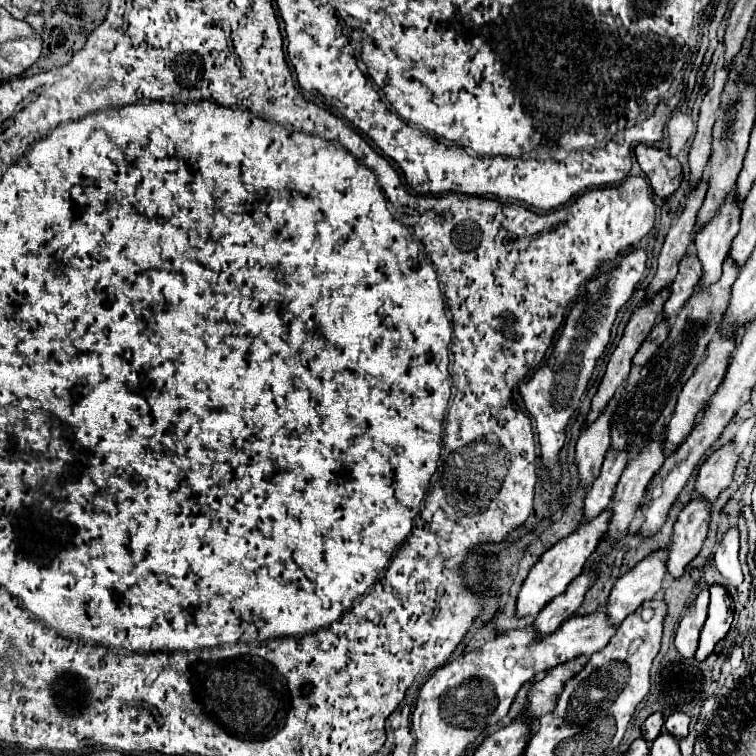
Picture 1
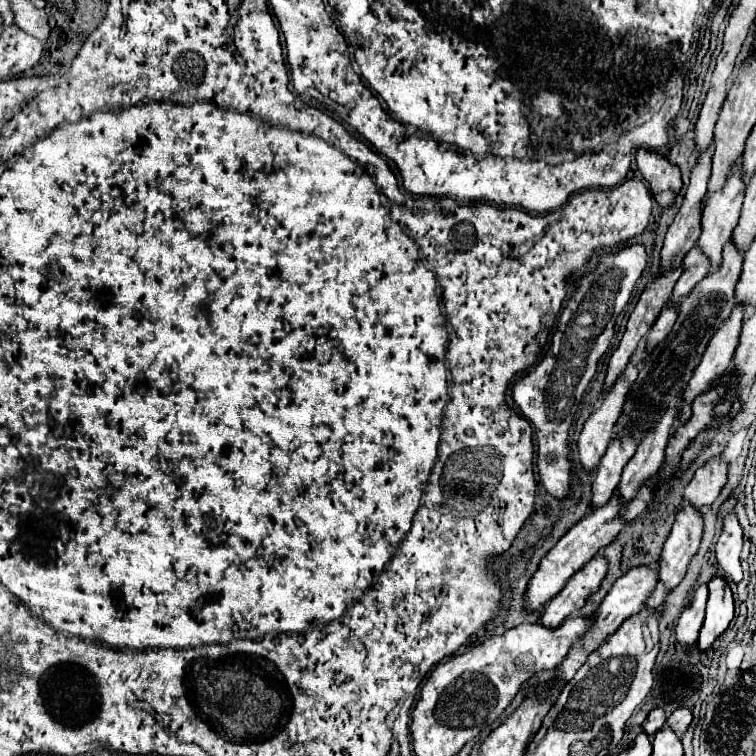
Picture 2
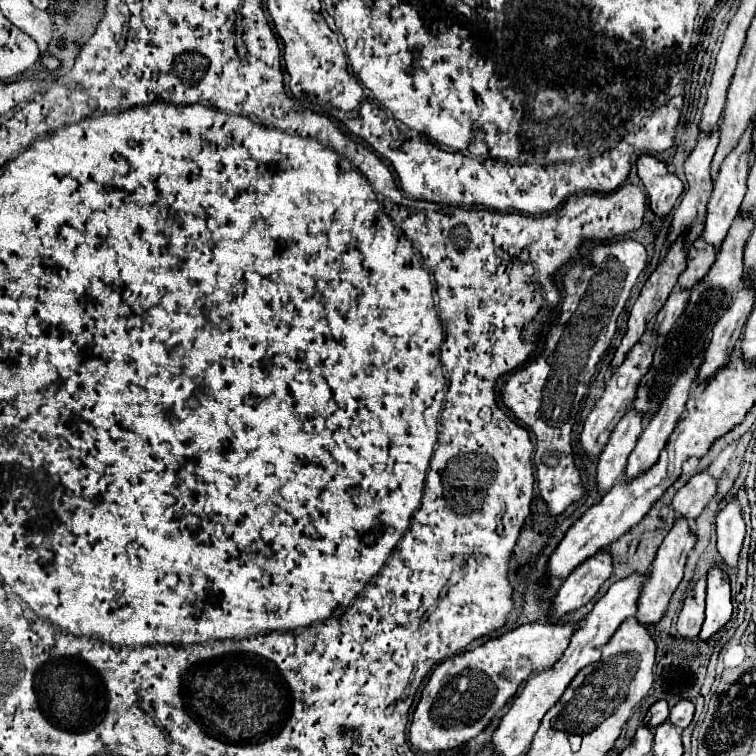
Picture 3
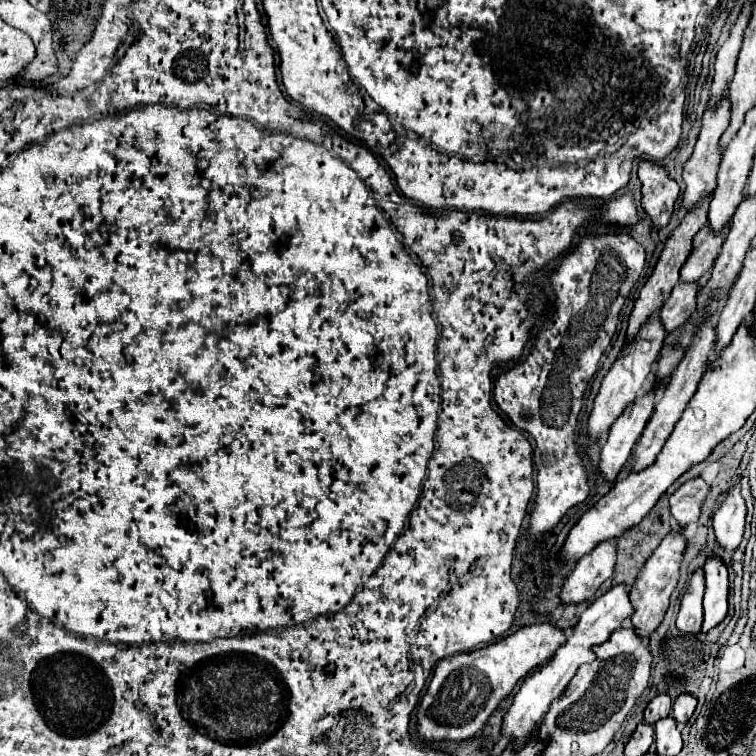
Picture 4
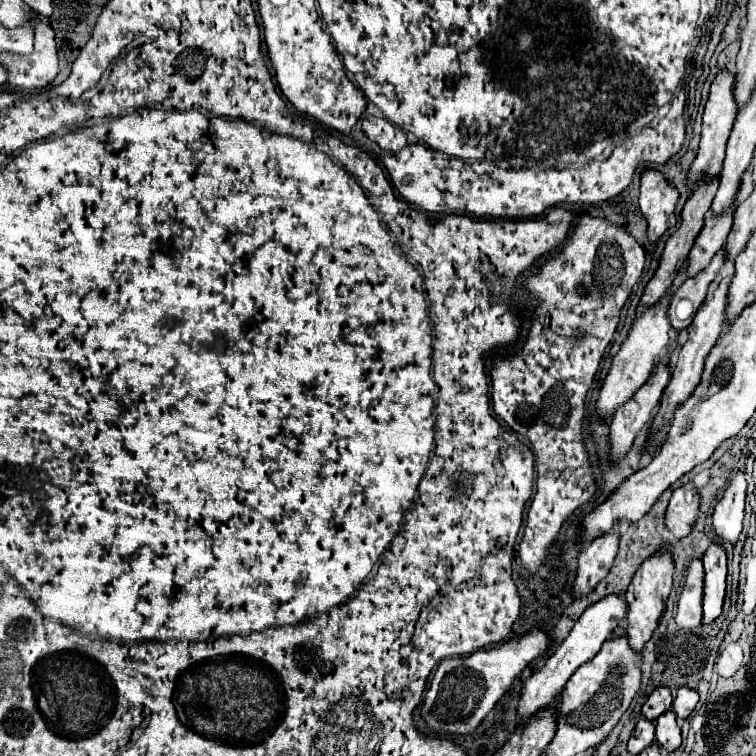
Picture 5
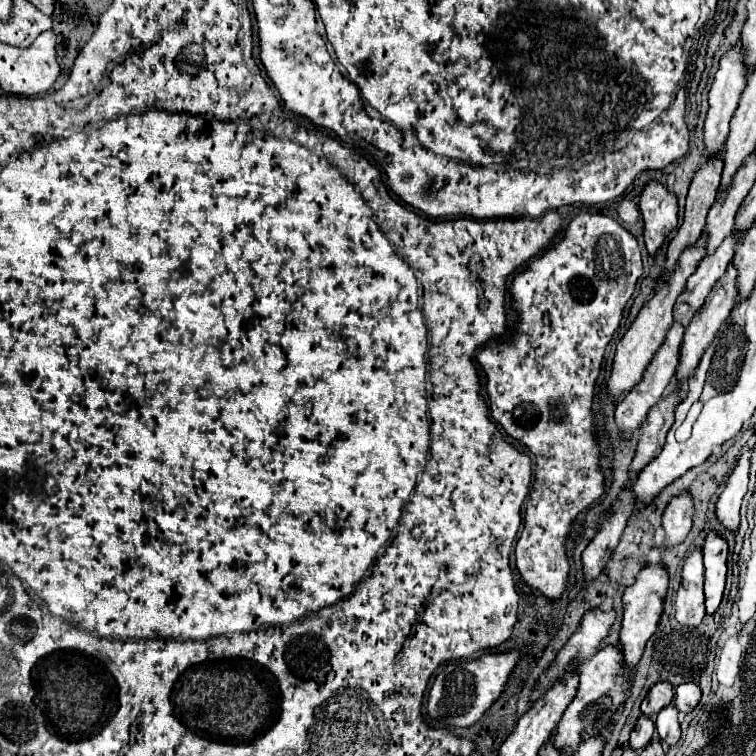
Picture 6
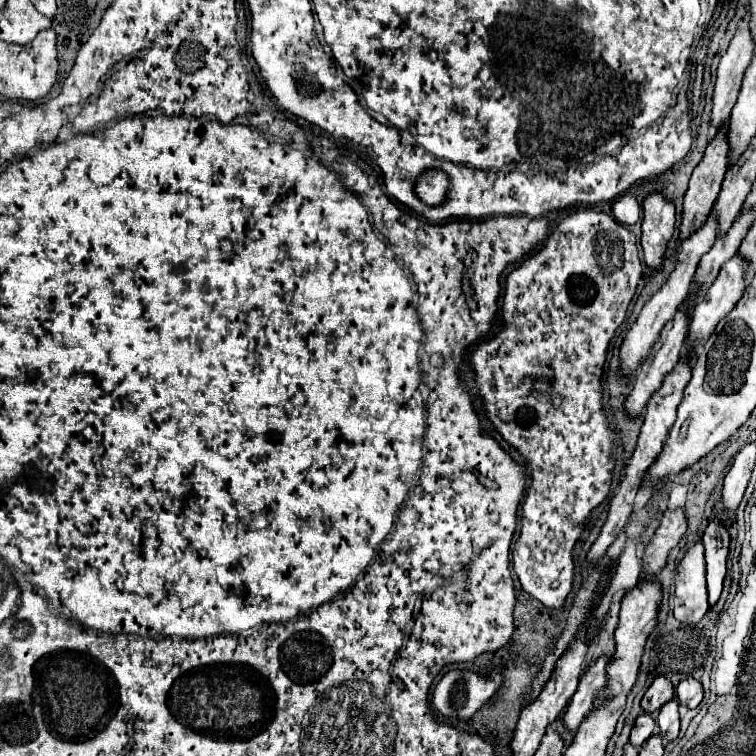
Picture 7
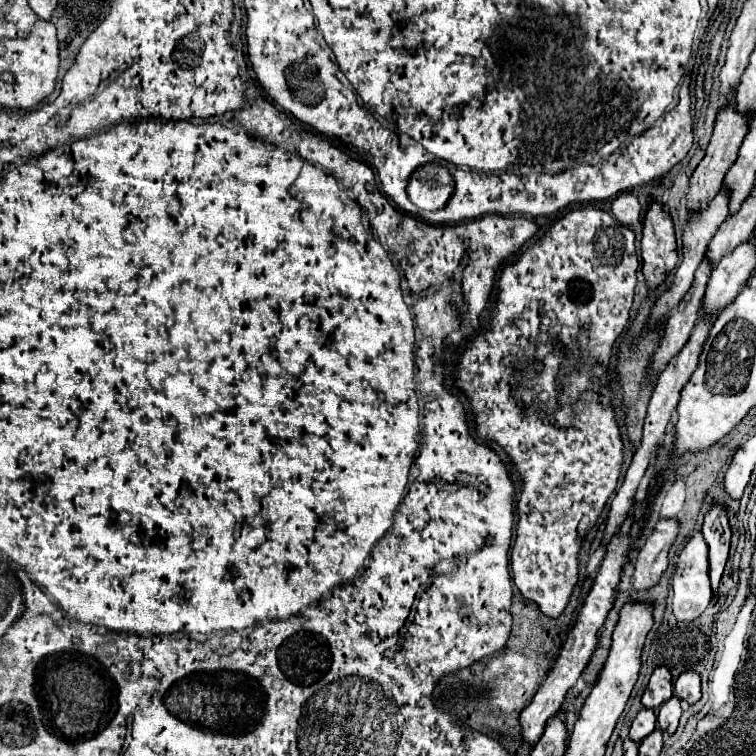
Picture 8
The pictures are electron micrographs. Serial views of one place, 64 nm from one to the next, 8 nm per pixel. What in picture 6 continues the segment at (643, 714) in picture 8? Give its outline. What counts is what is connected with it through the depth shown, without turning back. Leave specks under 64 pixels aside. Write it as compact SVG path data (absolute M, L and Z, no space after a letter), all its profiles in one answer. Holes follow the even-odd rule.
M640 716L636 722L636 728L630 734L630 748L640 750L640 748L648 746L652 736L654 736L654 722L646 716Z

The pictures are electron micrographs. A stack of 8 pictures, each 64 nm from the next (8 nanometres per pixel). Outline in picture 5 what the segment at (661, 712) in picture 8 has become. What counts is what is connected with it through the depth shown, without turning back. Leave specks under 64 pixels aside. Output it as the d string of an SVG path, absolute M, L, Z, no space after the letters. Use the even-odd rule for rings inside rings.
M666 712L664 716L660 716L656 720L656 742L666 752L674 752L680 748L680 744L682 744L680 728L678 728L676 716L672 712Z

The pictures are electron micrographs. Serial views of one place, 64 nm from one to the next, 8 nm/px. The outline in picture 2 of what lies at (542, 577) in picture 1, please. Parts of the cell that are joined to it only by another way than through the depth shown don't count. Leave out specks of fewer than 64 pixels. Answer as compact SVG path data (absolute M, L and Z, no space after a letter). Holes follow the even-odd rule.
M642 486L642 488L640 488L640 494L638 494L630 504L622 506L618 498L612 498L606 506L600 506L600 508L592 510L592 512L590 512L588 516L584 516L576 526L572 526L572 528L558 540L558 544L542 558L538 570L534 572L534 576L530 578L530 582L528 582L528 586L526 586L524 606L526 606L528 610L536 612L536 610L542 608L546 602L550 602L550 600L566 586L566 582L568 582L586 562L590 562L590 560L596 556L596 552L598 552L602 546L608 546L608 544L616 538L616 534L618 534L630 520L634 520L636 516L640 516L640 514L646 512L646 508L648 508L648 504L650 504L652 498L654 498L652 488Z

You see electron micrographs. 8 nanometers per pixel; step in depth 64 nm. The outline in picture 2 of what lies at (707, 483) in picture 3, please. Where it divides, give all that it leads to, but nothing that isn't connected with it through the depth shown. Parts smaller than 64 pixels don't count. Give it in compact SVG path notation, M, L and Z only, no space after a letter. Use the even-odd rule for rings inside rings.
M712 456L704 466L700 466L692 482L684 490L684 498L690 500L696 508L710 506L720 490L728 482L728 462L722 456Z

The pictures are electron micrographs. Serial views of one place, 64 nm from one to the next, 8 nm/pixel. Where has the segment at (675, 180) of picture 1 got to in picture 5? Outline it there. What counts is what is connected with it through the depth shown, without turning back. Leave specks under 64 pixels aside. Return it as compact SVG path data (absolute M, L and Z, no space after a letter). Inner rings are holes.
M658 170L642 172L640 186L640 210L648 220L648 238L656 242L666 230L676 224L674 206L678 200L678 190L664 178Z

